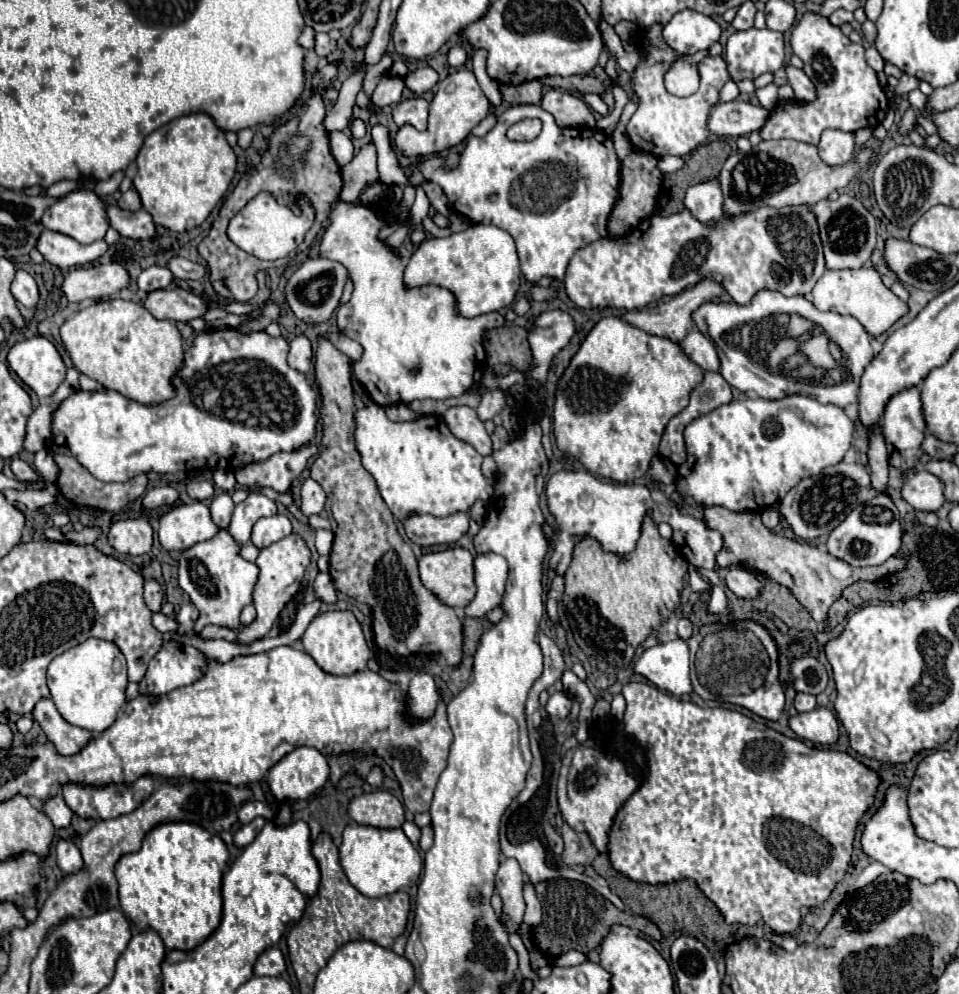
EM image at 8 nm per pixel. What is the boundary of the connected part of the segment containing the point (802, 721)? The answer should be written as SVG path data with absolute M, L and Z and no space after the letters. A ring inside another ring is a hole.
M816 707L808 713L796 713L788 719L790 729L812 743L828 745L838 739L838 721L826 707Z

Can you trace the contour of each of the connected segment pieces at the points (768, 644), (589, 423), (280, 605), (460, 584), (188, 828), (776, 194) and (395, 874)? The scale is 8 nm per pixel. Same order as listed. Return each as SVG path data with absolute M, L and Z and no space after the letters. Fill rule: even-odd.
M742 619L742 621L732 621L730 625L726 623L706 623L698 629L698 635L694 635L690 641L690 677L692 677L692 687L694 687L694 693L698 693L702 699L706 701L728 701L728 703L734 703L734 705L740 705L740 707L746 707L750 709L752 713L764 717L764 719L770 719L770 721L776 721L784 709L784 689L778 681L778 673L780 673L780 661L778 661L778 647L776 647L776 641L772 639L770 631L752 621L752 619ZM724 687L756 687L752 693L746 693L746 695L728 695Z
M620 317L600 319L586 335L570 365L562 373L556 385L554 401L554 439L562 453L578 459L592 475L600 475L618 483L630 483L640 479L650 465L650 459L658 453L660 435L676 413L688 405L690 391L700 385L704 371L690 361L678 343L654 337L624 323ZM598 369L608 377L598 377Z
M290 533L288 537L276 541L270 547L266 547L264 551L260 551L260 555L256 559L256 565L260 569L260 577L258 577L258 583L256 583L256 589L254 589L254 607L258 611L258 617L252 625L244 627L238 633L240 643L252 643L252 641L268 635L268 631L272 629L280 611L284 609L284 605L298 593L298 589L302 585L304 571L310 565L310 549L298 533Z
M450 547L444 551L434 551L434 553L424 553L418 559L420 567L420 579L426 589L430 589L440 601L444 601L450 607L464 607L476 593L474 587L474 557L468 549L464 547Z
M156 825L146 833L140 851L128 853L116 863L120 907L138 931L158 931L166 949L194 949L222 919L220 887L228 857L226 843L200 825Z
M780 139L780 141L760 141L752 147L750 153L736 151L732 153L722 171L720 171L720 185L724 191L724 213L738 215L748 213L764 205L784 207L784 205L816 205L818 201L826 199L832 191L846 187L852 177L870 165L874 155L872 147L860 147L854 153L848 165L824 165L814 145L804 145L794 139Z
M348 825L340 843L340 865L350 883L366 897L384 897L398 889L412 887L422 871L418 849L410 843L400 827L378 829L370 825Z

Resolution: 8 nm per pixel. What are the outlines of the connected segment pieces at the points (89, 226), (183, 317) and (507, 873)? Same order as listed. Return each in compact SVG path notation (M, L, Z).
M88 189L72 191L46 211L42 225L76 239L82 245L102 239L108 231L108 217L100 197Z
M174 287L174 289L158 289L150 291L146 299L142 299L144 309L148 309L156 319L168 321L190 321L202 317L208 307L208 297L194 295L192 291Z
M502 857L500 869L496 873L496 891L500 893L504 901L504 913L510 917L512 929L518 929L524 915L524 899L522 899L522 887L524 887L524 873L516 859Z

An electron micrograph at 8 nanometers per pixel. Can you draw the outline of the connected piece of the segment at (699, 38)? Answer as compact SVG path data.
M684 9L676 13L668 25L664 25L662 35L674 51L692 55L700 49L710 49L720 39L722 27L712 17Z

